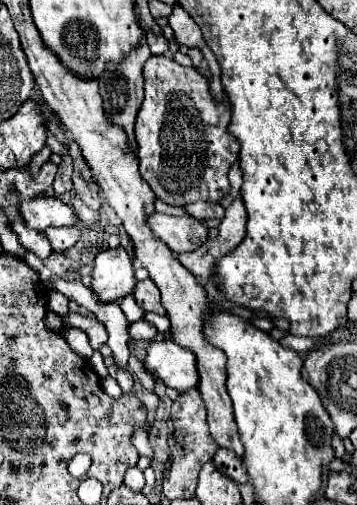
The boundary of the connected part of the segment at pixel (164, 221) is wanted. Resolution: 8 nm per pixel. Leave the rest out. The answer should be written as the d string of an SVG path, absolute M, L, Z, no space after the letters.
M152 213L152 215L146 217L146 225L176 255L200 247L206 241L206 237L208 237L206 225L200 223L194 217L170 217L170 215Z

